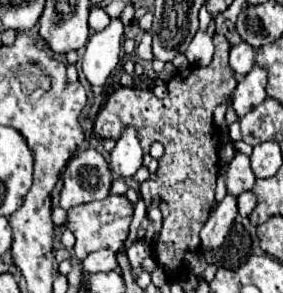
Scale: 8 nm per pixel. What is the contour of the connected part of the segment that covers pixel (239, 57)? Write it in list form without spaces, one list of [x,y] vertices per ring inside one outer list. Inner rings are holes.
[[[239,43],[239,45],[231,47],[229,65],[237,75],[247,75],[251,71],[251,67],[255,65],[255,49],[247,43]]]

